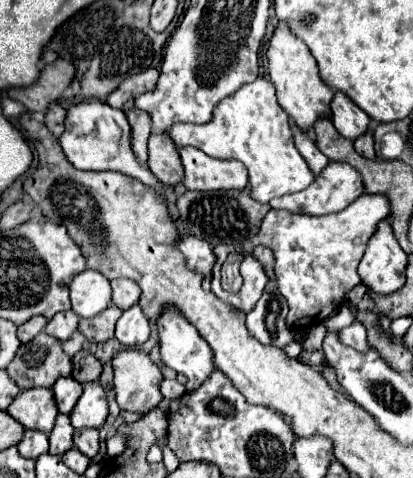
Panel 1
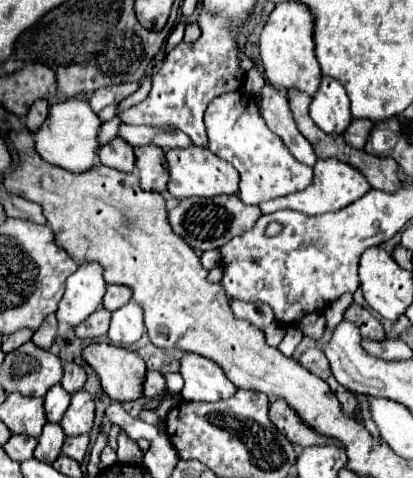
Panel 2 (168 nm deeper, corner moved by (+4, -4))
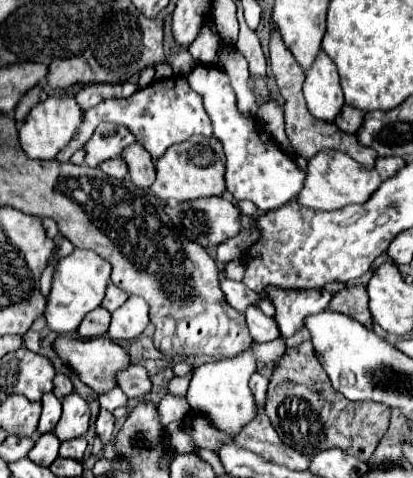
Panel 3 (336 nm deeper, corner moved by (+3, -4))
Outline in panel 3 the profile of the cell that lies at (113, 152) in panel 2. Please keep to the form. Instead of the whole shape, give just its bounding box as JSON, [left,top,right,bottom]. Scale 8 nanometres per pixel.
[99,158,127,180]

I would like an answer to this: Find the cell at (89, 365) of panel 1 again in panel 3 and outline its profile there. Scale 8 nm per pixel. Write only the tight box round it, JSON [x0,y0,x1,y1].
[53,374,73,400]

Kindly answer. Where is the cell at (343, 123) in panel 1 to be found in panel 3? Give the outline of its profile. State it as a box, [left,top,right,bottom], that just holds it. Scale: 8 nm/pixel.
[303,50,345,122]

